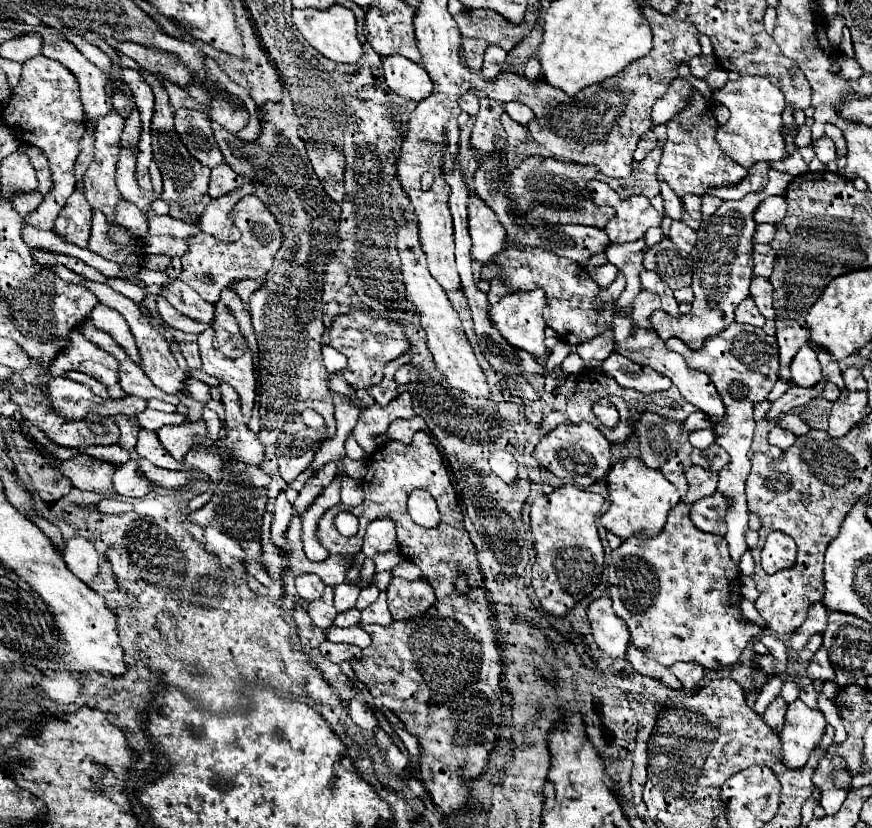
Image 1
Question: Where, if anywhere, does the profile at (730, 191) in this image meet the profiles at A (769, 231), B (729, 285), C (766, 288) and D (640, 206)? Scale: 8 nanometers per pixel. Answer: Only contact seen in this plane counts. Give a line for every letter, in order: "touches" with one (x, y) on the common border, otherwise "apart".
A: apart
B: touches (752, 191)
C: apart
D: apart

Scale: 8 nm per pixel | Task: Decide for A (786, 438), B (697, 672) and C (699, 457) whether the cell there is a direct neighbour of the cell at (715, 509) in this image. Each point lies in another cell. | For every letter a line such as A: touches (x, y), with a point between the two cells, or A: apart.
A: apart
B: apart
C: apart

